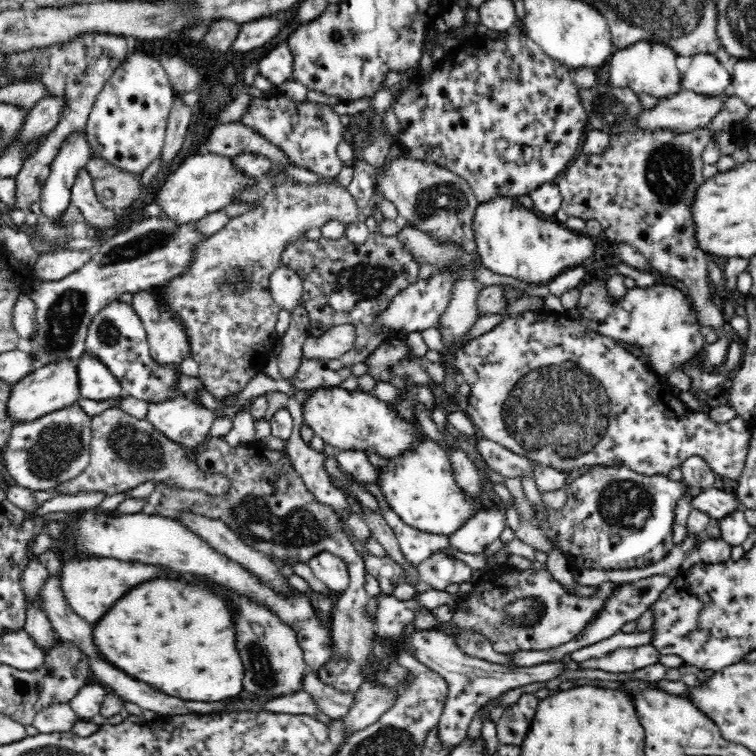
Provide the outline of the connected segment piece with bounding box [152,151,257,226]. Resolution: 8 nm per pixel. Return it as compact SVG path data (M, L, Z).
M202 151L185 158L175 170L165 176L154 190L152 203L165 214L165 218L176 226L182 226L188 222L196 222L210 212L220 211L230 202L229 196L232 193L240 192L252 183L257 183L257 180L235 170L229 157Z

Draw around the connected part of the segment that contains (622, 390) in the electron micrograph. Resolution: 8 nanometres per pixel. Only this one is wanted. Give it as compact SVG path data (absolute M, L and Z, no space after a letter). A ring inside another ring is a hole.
M530 310L510 315L492 330L464 343L456 352L456 365L458 365L463 381L468 383L470 387L470 394L462 400L462 407L474 428L482 432L484 439L496 442L519 456L532 458L541 466L551 467L561 473L570 473L583 466L620 465L640 474L667 476L673 468L682 465L688 458L700 457L719 477L720 483L730 482L732 485L736 484L744 470L748 446L750 446L750 432L747 428L747 422L734 418L725 424L716 424L708 419L705 412L697 413L690 410L682 402L680 396L674 395L670 386L664 386L662 377L650 365L643 365L638 359L617 345L616 340L588 329L584 322L572 321L570 323L566 315L544 313L543 311L536 313Z

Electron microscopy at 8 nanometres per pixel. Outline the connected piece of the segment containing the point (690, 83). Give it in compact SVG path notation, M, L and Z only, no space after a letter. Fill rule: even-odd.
M696 54L690 65L681 72L681 90L705 95L728 92L731 76L712 54Z

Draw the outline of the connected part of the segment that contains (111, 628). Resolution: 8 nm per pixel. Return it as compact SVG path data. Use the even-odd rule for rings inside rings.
M170 578L152 580L130 590L114 602L106 616L93 624L94 648L104 662L168 696L202 702L230 700L242 692L242 664L238 652L234 650L234 628L226 608L229 604L205 586L196 588Z

